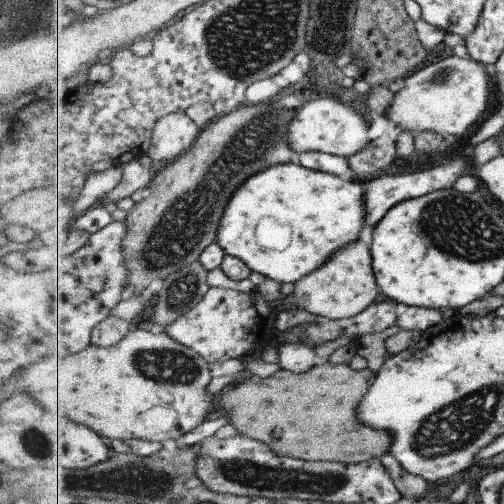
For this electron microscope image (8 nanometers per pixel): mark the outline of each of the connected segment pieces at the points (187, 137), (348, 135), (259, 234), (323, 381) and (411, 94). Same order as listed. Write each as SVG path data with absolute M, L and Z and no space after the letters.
M187 114L163 116L156 123L147 156L159 162L175 161L192 148L200 132L200 127Z
M331 98L313 99L297 108L287 134L287 142L298 154L313 150L350 158L374 144L374 140L369 138L369 126L367 119L350 106Z
M297 160L289 164L271 166L253 174L245 186L231 198L227 212L219 224L216 242L227 252L243 260L251 271L259 272L280 283L293 283L322 268L335 253L354 244L366 228L366 185L360 180L339 177L316 171Z
M329 360L301 374L279 370L275 378L273 376L261 378L244 373L245 384L237 382L227 392L223 390L219 398L219 406L225 410L225 402L227 402L229 420L239 430L239 434L267 442L271 450L275 450L277 454L307 461L360 463L377 459L378 456L390 452L391 436L387 432L377 432L374 428L367 428L358 420L357 404L365 398L376 376L377 372L373 373L368 369L357 371L343 363Z
M449 56L444 60L422 66L404 81L404 86L395 93L395 102L391 106L391 112L386 119L395 122L401 131L415 132L434 131L446 137L460 138L467 134L473 126L477 126L485 116L493 114L495 105L499 102L499 82L495 80L497 70L493 65L485 65L483 62L475 62L474 59L465 60L458 56Z

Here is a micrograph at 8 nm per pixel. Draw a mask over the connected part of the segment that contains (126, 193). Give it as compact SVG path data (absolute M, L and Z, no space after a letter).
M135 160L124 166L125 176L123 176L123 182L121 182L117 188L113 188L109 194L105 194L102 203L98 203L98 205L109 202L115 203L117 200L133 196L137 190L143 190L150 187L150 183L154 179L151 170L149 170L147 166L143 166L143 164L139 164L139 162Z

